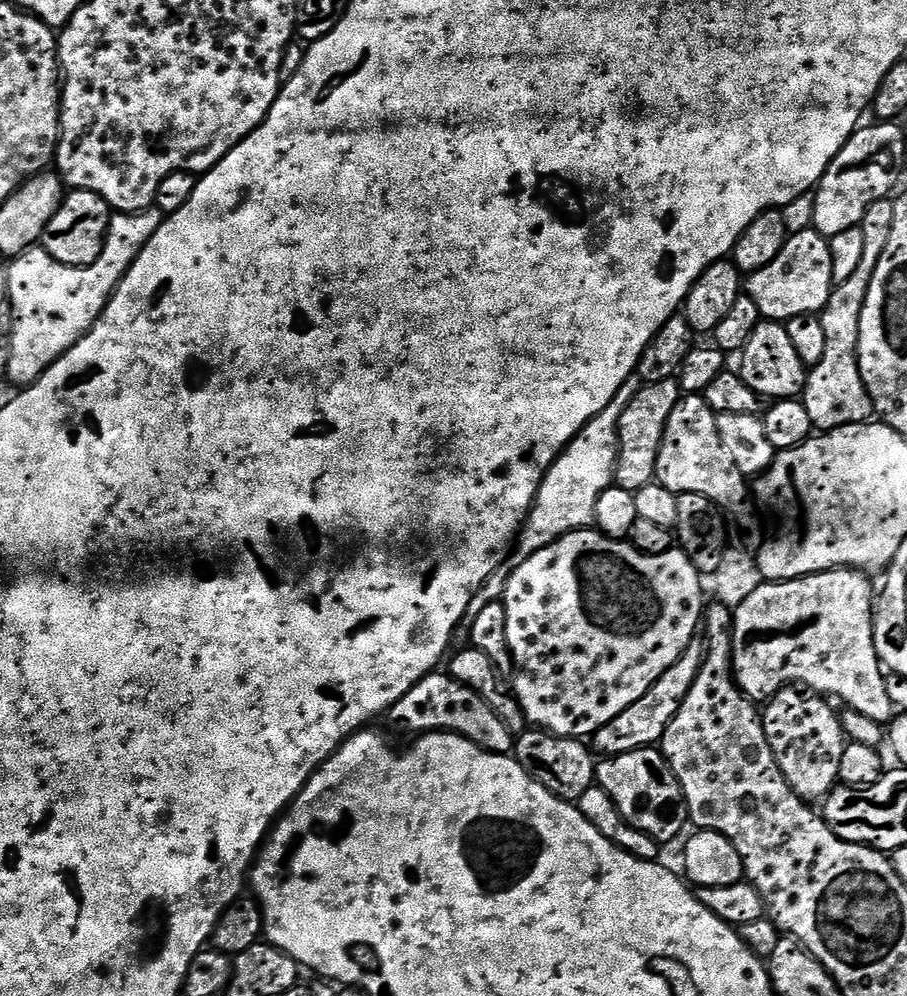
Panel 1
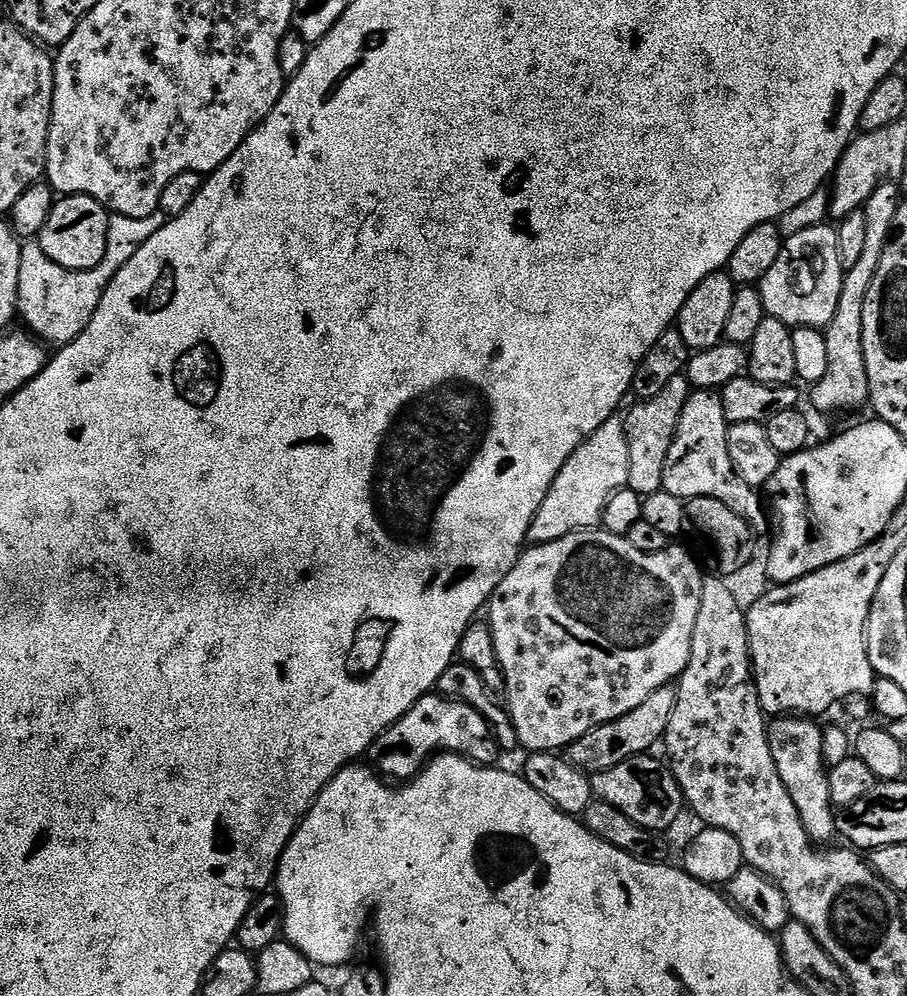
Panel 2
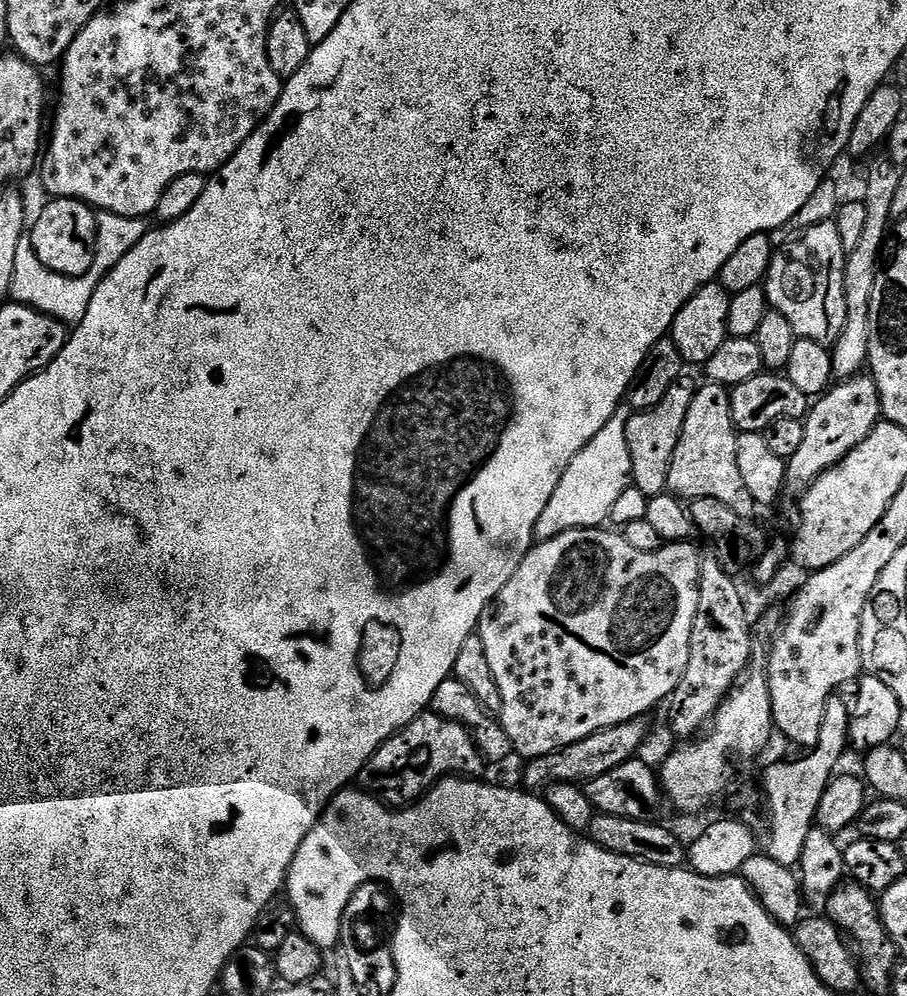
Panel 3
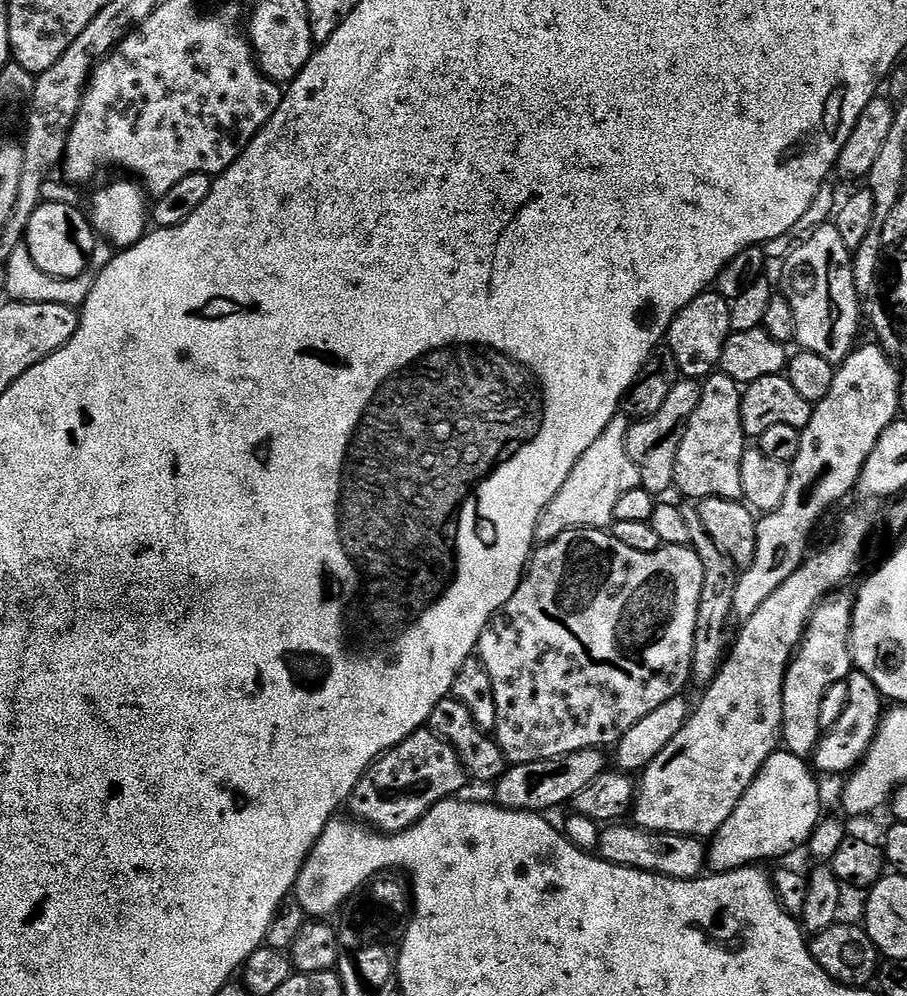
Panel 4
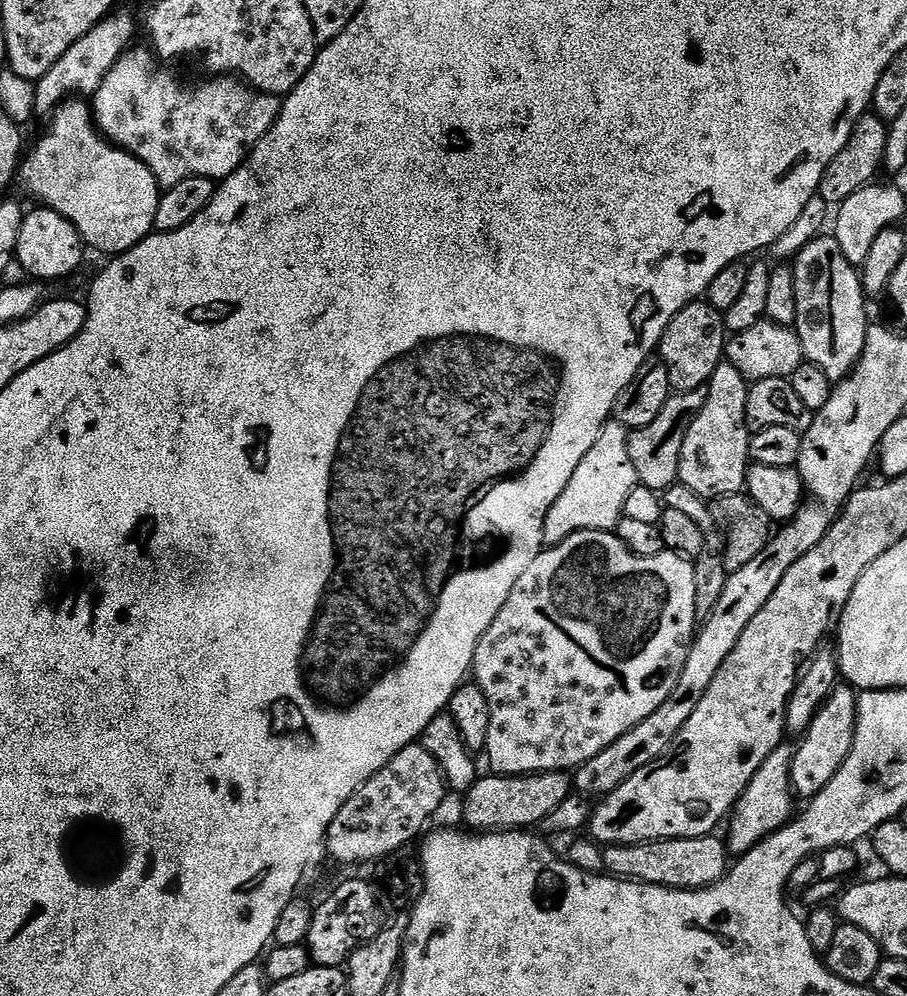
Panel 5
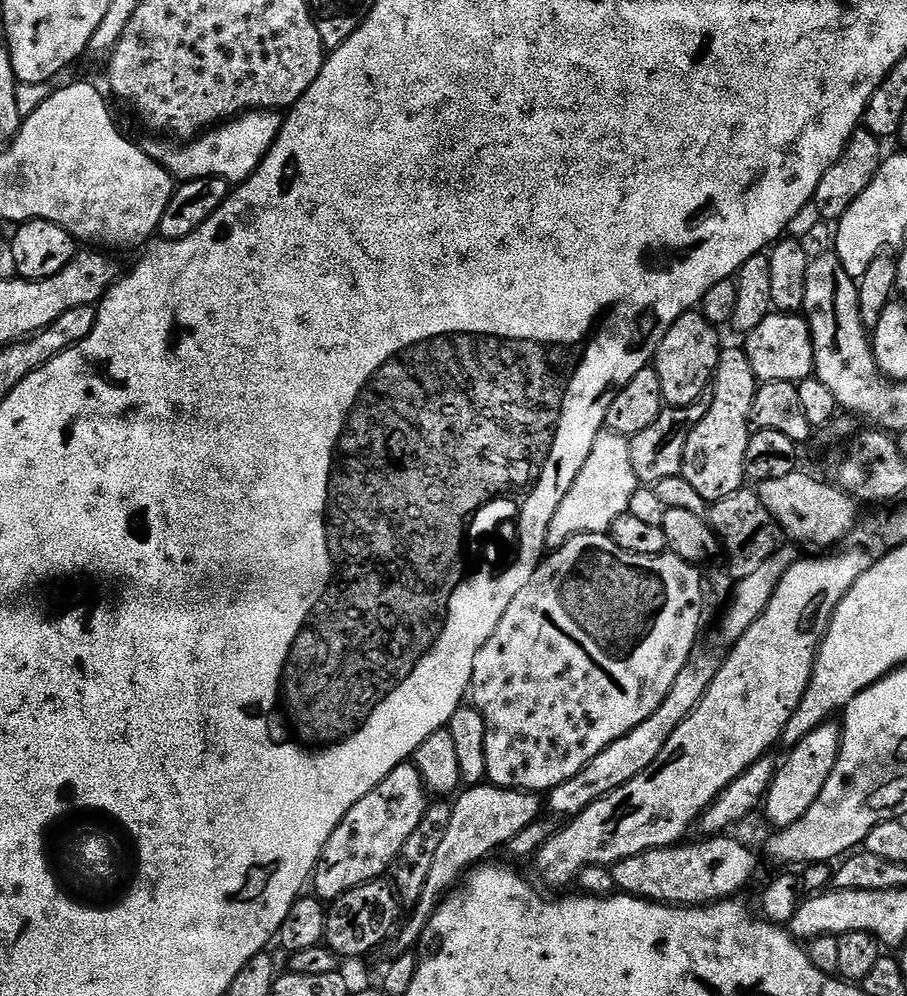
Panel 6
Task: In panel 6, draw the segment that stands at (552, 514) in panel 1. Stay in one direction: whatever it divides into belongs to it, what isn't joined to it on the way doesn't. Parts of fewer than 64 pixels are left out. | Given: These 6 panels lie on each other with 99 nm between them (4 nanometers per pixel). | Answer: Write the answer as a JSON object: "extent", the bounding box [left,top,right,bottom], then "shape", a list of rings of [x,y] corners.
{"extent":[547,430,637,550],"shape":[[[607,430],[600,432],[590,450],[590,458],[586,458],[586,466],[582,466],[582,470],[578,470],[578,478],[574,478],[574,486],[570,486],[570,490],[566,490],[566,498],[562,498],[562,502],[550,522],[547,547],[552,550],[560,548],[573,536],[580,536],[584,532],[607,533],[611,529],[612,523],[629,511],[631,498],[634,497],[637,487],[634,462],[630,462],[629,437]]]}

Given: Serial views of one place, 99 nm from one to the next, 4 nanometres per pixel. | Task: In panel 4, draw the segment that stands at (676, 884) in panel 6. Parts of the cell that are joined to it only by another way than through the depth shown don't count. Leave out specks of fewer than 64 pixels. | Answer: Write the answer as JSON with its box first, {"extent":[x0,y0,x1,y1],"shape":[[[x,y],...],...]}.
{"extent":[596,822,706,880],"shape":[[[612,822],[601,827],[596,852],[611,864],[657,872],[675,880],[697,879],[706,868],[706,844],[703,839],[676,836],[672,832],[647,832],[632,822]]]}

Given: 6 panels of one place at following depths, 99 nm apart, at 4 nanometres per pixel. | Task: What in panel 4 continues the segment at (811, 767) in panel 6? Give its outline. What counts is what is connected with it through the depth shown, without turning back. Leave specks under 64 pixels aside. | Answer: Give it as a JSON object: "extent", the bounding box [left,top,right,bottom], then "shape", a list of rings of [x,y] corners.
{"extent":[810,670,886,776],"shape":[[[854,670],[847,678],[849,700],[846,702],[842,716],[832,728],[821,735],[816,750],[810,760],[817,773],[825,772],[828,776],[840,776],[851,773],[856,765],[868,755],[870,746],[880,729],[880,721],[886,711],[885,697],[881,696],[878,686],[864,672]]]}

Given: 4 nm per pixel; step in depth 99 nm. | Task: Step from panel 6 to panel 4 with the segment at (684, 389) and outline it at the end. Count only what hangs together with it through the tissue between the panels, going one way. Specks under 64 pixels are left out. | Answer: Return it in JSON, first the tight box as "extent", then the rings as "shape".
{"extent":[666,290,733,381],"shape":[[[709,290],[694,298],[694,302],[683,308],[674,318],[674,322],[670,322],[666,347],[674,354],[674,362],[678,362],[681,377],[703,381],[719,369],[722,346],[726,346],[733,333],[730,326],[731,313],[731,303],[722,299],[719,292]]]}

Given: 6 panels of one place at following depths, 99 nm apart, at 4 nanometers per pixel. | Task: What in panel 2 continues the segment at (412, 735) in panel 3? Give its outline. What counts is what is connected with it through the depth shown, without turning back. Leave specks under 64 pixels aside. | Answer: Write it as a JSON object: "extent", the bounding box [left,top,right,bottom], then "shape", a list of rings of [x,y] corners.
{"extent":[370,690,502,782],"shape":[[[433,690],[418,698],[398,722],[394,722],[380,737],[372,743],[370,749],[371,767],[385,781],[407,782],[420,773],[421,767],[429,759],[442,752],[453,752],[456,756],[465,756],[476,764],[492,766],[502,756],[500,743],[494,738],[491,726],[474,706],[461,700],[451,700]]]}

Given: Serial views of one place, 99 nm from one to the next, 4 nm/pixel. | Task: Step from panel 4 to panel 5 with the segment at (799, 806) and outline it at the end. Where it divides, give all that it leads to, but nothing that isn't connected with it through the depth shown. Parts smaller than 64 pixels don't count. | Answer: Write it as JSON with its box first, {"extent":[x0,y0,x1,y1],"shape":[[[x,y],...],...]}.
{"extent":[726,742,795,856],"shape":[[[782,742],[758,768],[754,778],[748,783],[728,819],[728,836],[726,843],[729,851],[736,856],[749,852],[765,837],[783,828],[793,817],[792,800],[794,793],[791,787],[792,760],[795,749],[788,742]]]}

